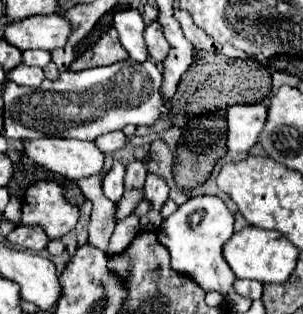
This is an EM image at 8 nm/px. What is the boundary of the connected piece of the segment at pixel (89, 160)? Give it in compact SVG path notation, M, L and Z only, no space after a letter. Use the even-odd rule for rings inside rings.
M39 138L23 140L25 154L39 166L69 180L95 176L103 168L103 152L83 140Z

